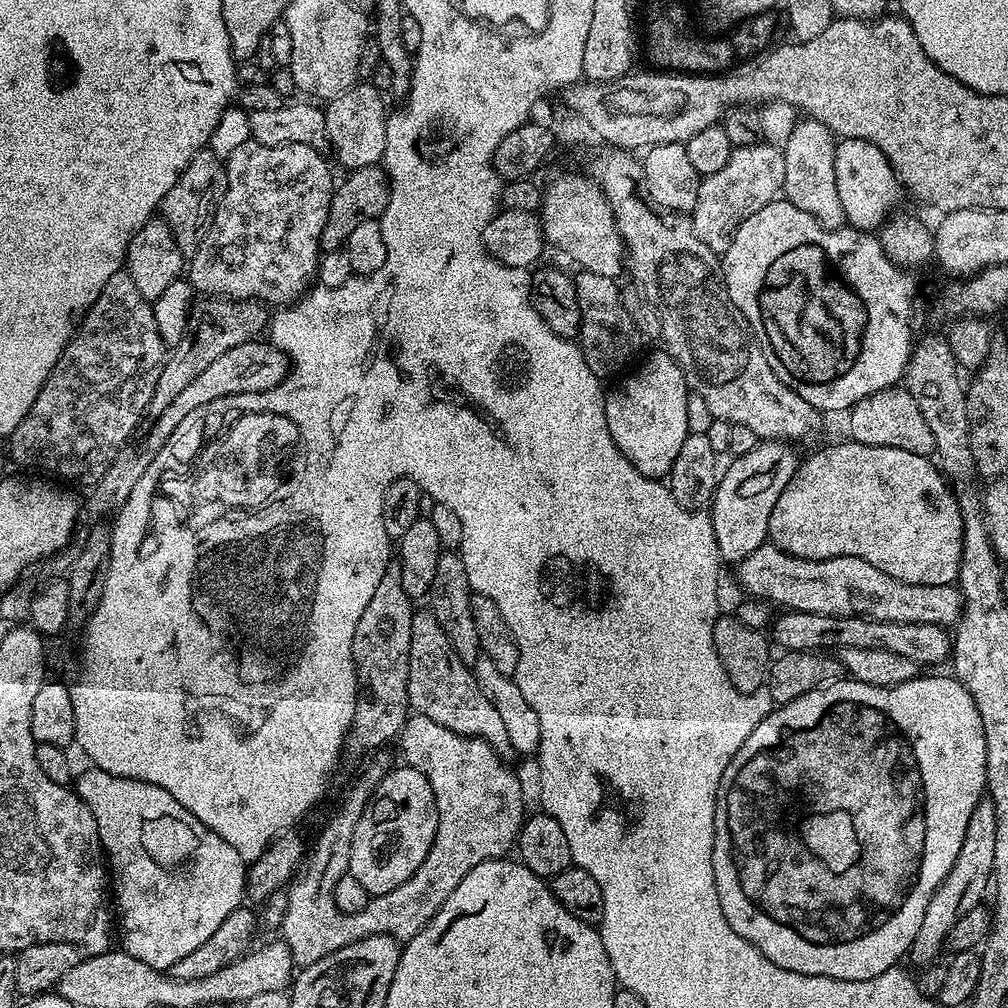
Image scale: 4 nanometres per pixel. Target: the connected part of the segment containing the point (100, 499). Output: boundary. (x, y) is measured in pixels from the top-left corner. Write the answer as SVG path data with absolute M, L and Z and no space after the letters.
M254 339L250 342L234 346L226 350L218 358L210 362L190 385L177 394L170 406L151 422L152 426L141 440L140 444L130 444L116 453L116 458L107 468L106 474L100 479L91 492L90 506L96 512L104 512L114 506L122 506L128 500L131 490L140 477L147 475L150 462L155 458L158 450L165 445L167 438L178 428L181 420L191 411L206 405L207 402L220 400L222 397L237 396L240 393L262 393L277 388L284 383L290 371L290 361L284 352L273 343Z

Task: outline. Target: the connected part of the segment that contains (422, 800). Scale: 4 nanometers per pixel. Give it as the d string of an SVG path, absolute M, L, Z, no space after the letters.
M401 767L385 771L362 818L356 820L354 838L347 845L347 871L366 886L372 898L399 893L402 882L422 866L438 830L438 810L430 782L418 769Z

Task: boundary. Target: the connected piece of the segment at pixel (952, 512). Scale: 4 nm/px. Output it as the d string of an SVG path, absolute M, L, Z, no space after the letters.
M847 443L832 444L797 467L794 478L790 478L778 502L774 502L768 527L771 543L798 558L862 558L870 566L878 566L882 574L902 582L926 586L953 583L960 575L964 517L957 493L948 489L950 484L943 471L929 457L910 454L910 450Z

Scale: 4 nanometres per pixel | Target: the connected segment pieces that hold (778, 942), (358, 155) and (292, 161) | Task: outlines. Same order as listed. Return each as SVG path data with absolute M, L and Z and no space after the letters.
M920 674L915 680L902 682L893 688L870 686L861 680L841 678L835 684L825 684L810 690L806 694L802 694L802 698L794 698L794 702L773 707L771 714L762 722L758 722L758 726L754 726L750 738L746 738L746 742L742 742L742 746L738 750L738 754L734 754L730 766L726 766L716 791L716 817L714 818L716 829L712 847L712 865L714 866L714 882L718 890L718 902L722 906L722 914L726 914L726 922L730 922L732 929L742 938L746 938L746 942L753 944L763 956L770 958L770 962L782 966L782 970L790 970L803 976L825 976L835 980L869 980L878 978L878 974L897 967L901 963L900 959L903 961L907 957L908 950L918 934L918 926L922 926L926 906L930 902L934 890L938 890L938 886L946 878L950 866L954 866L954 862L958 858L958 850L962 850L964 845L966 826L972 821L974 810L986 792L986 738L982 734L982 718L974 706L972 695L960 685L959 680L951 675L948 676Z
M357 82L333 100L327 101L324 108L324 121L330 148L336 151L336 160L344 170L370 168L379 165L384 159L386 146L385 97L371 82Z
M302 144L248 151L241 150L226 158L225 182L212 214L212 226L191 256L186 276L193 289L208 298L258 300L268 306L288 306L309 291L308 279L315 277L320 264L320 235L330 214L334 179L318 148Z

